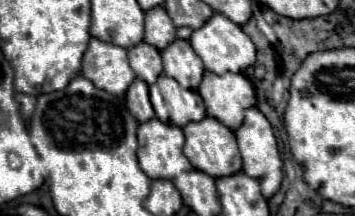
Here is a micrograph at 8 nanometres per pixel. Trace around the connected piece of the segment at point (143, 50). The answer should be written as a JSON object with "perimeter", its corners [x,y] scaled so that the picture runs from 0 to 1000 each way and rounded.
{"perimeter":[[[392,199],[380,218],[369,218],[363,236],[363,273],[369,273],[369,319],[380,329],[380,347],[392,366],[403,366],[408,384],[437,384],[437,366],[454,347],[459,301],[454,301],[454,255],[442,218],[425,218],[420,199]]]}

